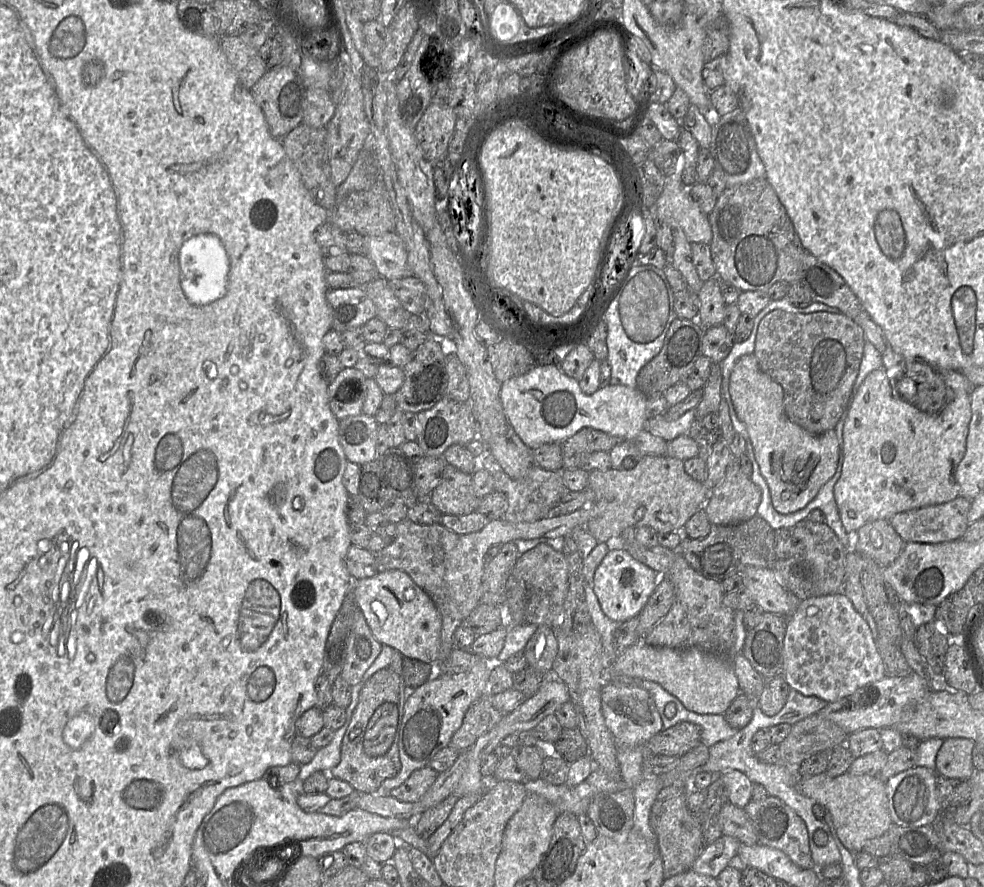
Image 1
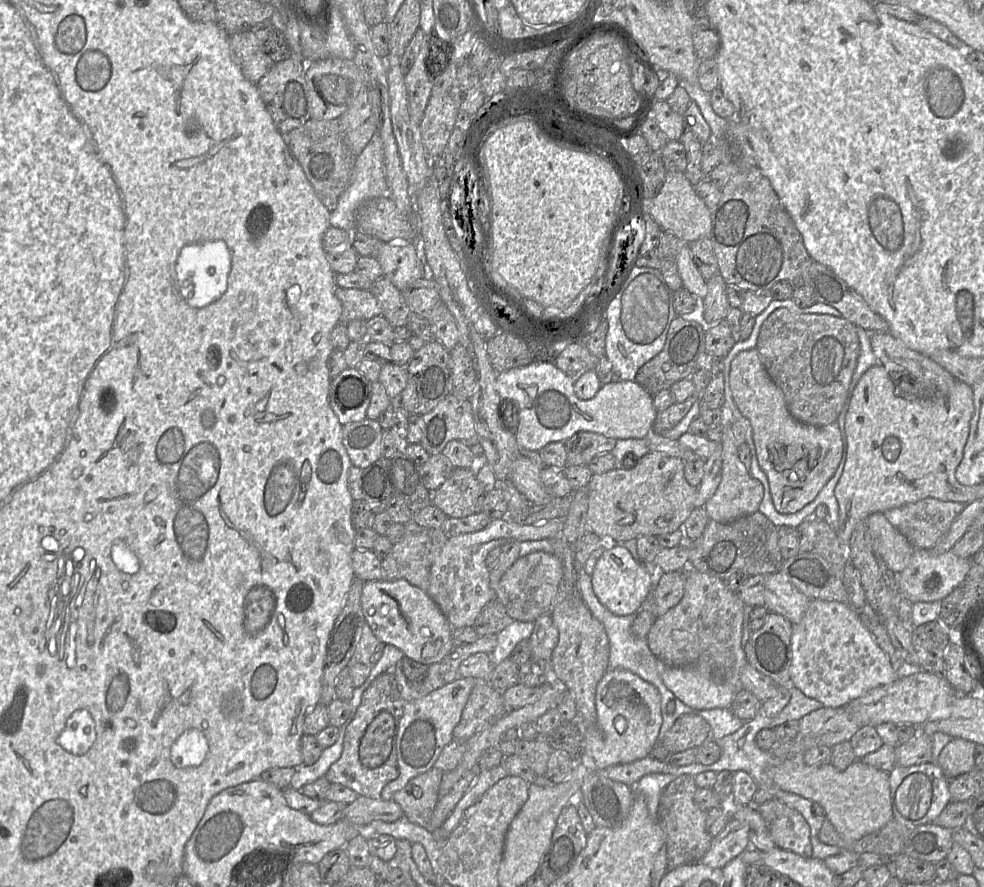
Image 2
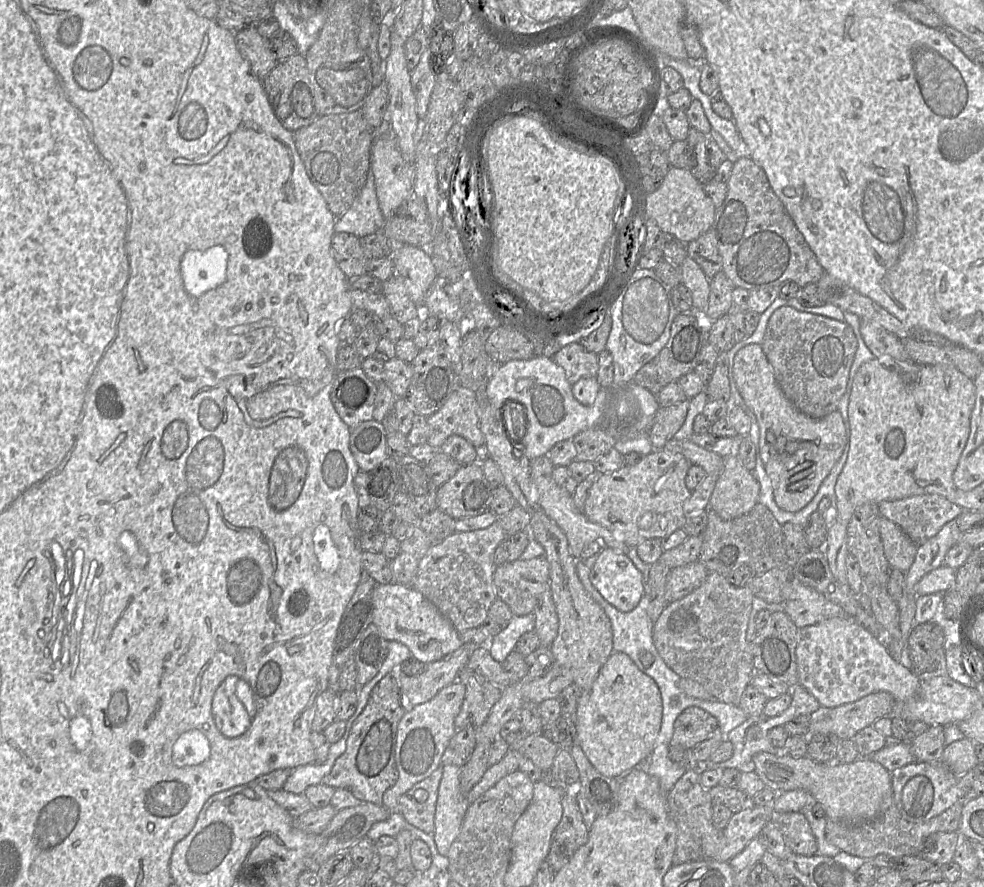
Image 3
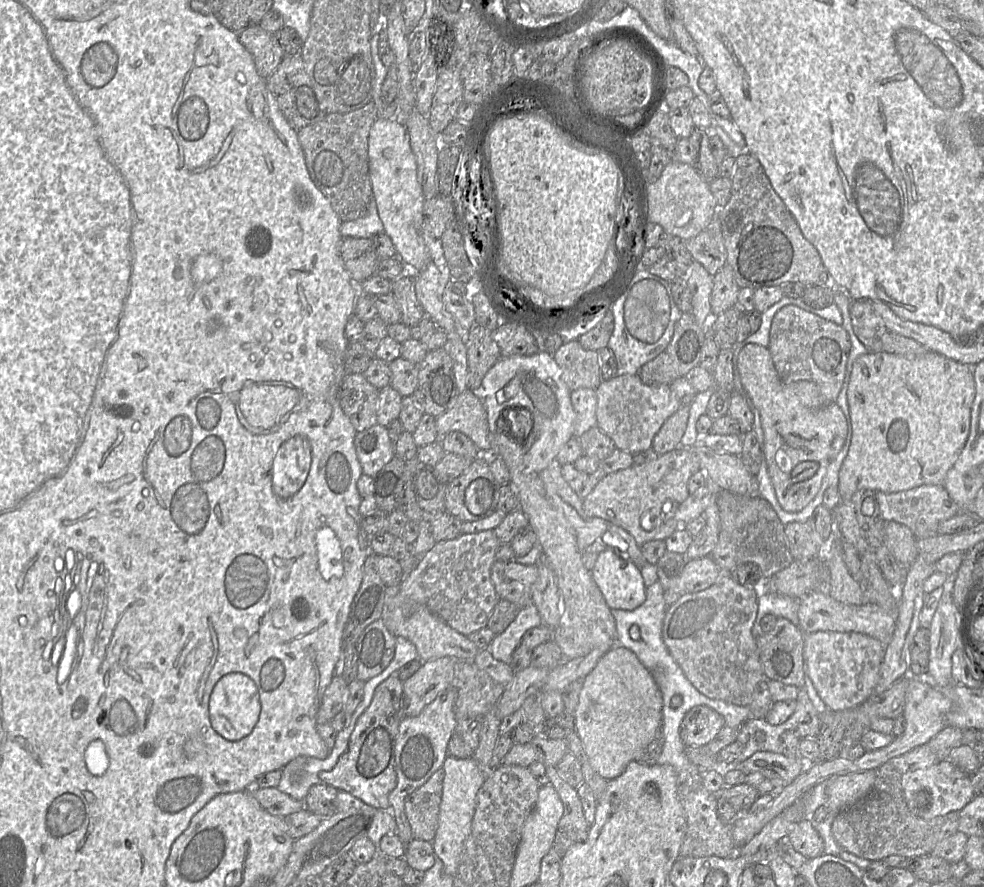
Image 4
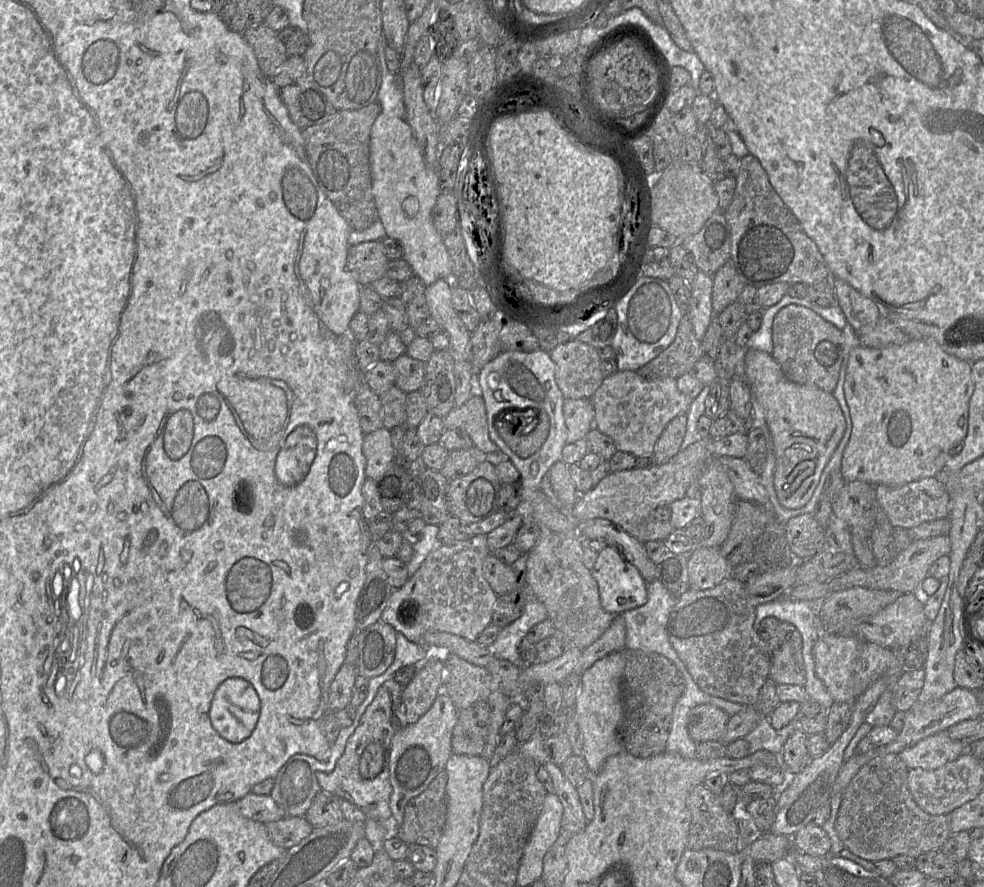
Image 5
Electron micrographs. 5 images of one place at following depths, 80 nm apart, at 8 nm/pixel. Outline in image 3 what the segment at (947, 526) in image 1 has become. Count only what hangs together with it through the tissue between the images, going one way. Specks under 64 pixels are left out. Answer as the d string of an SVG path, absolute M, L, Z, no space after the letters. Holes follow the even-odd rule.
M937 494L916 495L878 504L881 516L897 524L916 544L935 536L964 509Z

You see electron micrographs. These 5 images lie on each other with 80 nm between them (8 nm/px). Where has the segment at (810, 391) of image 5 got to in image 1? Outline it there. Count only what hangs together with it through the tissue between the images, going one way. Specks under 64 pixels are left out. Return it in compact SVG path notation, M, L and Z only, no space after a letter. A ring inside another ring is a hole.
M753 354L744 355L736 362L730 375L729 391L738 419L745 425L761 475L770 490L772 505L782 515L805 508L820 489L834 476L839 460L839 443L835 429L813 435L791 422L783 407L782 387L760 369Z

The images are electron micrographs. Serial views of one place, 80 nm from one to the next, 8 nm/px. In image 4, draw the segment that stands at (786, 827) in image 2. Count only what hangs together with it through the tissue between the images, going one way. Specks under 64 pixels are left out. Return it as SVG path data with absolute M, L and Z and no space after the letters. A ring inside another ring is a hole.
M803 819L795 824L787 834L787 842L794 850L812 859L824 854L824 842L808 819Z

